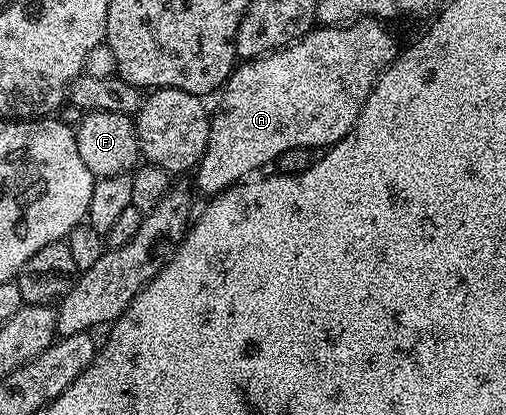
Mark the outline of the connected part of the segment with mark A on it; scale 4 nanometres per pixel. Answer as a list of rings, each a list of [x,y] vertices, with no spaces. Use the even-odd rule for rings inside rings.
[[[358,19],[356,22],[348,23],[344,27],[324,27],[318,25],[315,26],[314,30],[309,31],[303,39],[296,40],[288,47],[281,47],[279,51],[272,51],[269,55],[264,55],[260,59],[248,59],[239,62],[234,70],[231,71],[230,78],[226,80],[224,86],[221,88],[220,96],[222,95],[222,100],[218,103],[218,112],[215,110],[210,120],[208,145],[204,149],[202,159],[192,175],[195,185],[206,194],[206,197],[220,195],[229,187],[233,187],[243,182],[247,177],[253,176],[257,172],[254,171],[257,167],[262,167],[265,163],[273,164],[280,157],[280,153],[284,153],[288,149],[296,149],[297,147],[325,149],[339,143],[356,125],[356,121],[362,112],[362,106],[368,101],[368,97],[372,93],[375,83],[378,81],[378,76],[400,54],[400,46],[398,47],[397,41],[390,36],[390,31],[386,27],[389,26],[377,19]]]

